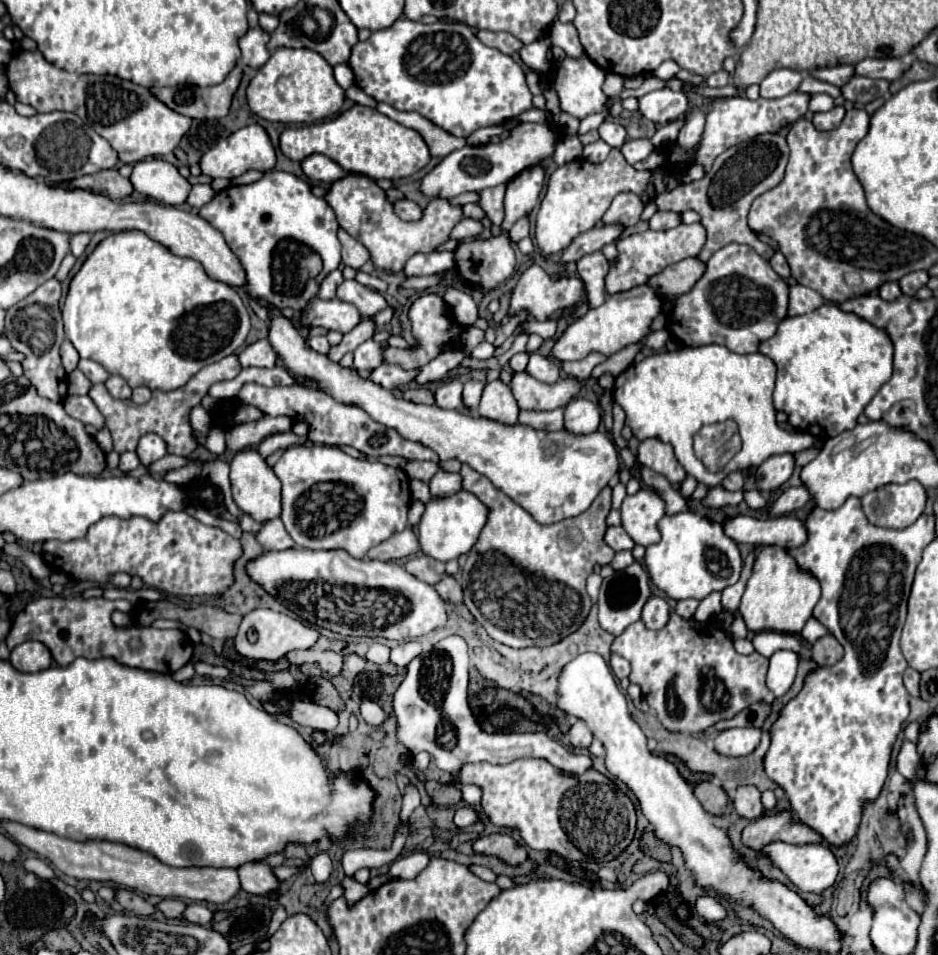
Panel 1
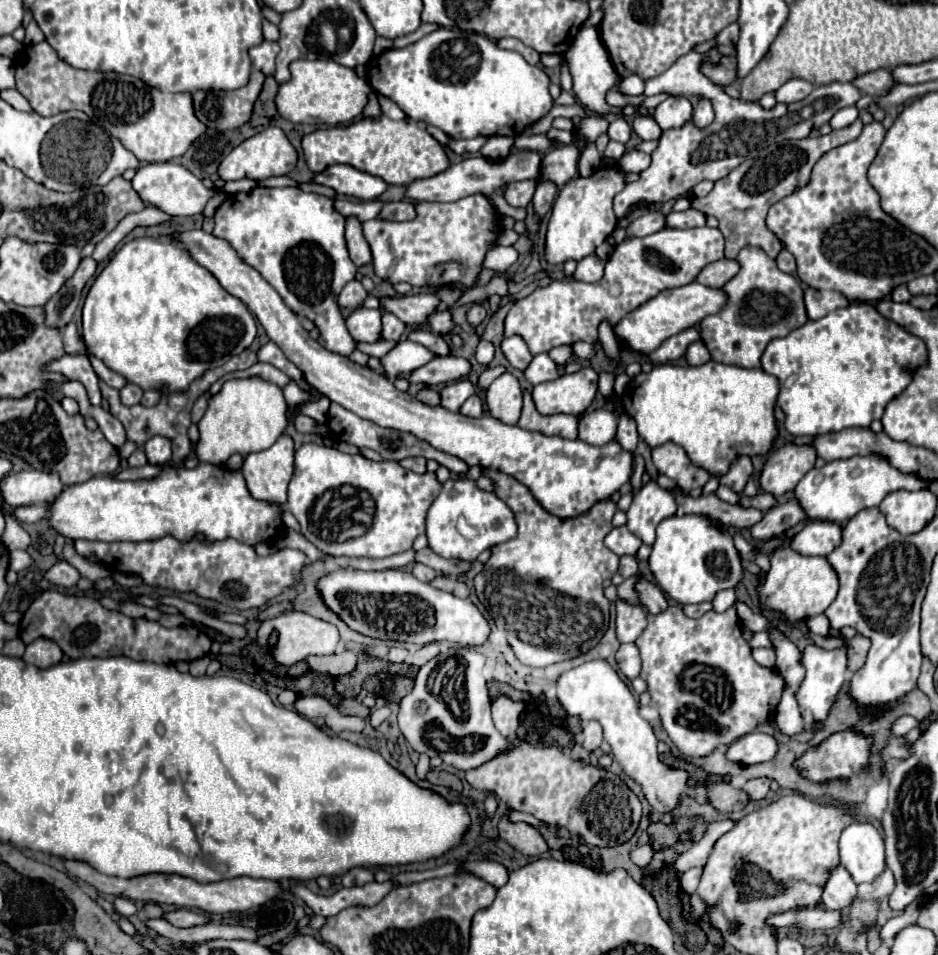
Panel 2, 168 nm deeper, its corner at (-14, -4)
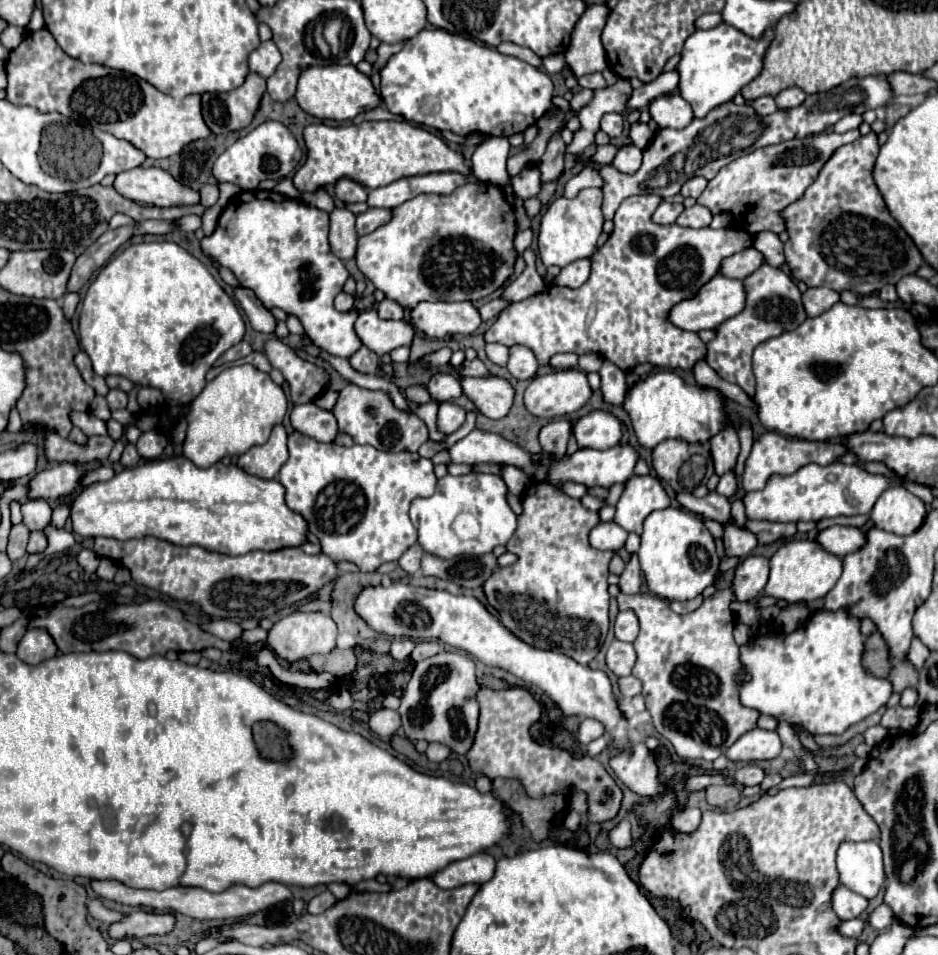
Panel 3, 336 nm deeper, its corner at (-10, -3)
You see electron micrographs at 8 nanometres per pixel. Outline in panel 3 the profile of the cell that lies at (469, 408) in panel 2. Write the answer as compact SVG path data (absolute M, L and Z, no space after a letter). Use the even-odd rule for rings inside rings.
M444 402L440 404L440 410L438 410L438 428L444 434L452 434L464 424L464 418L466 418L466 410L462 406L454 402Z

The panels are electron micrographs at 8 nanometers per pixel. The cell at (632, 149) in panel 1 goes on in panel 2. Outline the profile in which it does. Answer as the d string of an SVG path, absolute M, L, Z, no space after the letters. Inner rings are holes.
M628 151L618 161L618 169L624 173L642 173L644 169L648 169L648 165L650 165L650 155L642 151Z

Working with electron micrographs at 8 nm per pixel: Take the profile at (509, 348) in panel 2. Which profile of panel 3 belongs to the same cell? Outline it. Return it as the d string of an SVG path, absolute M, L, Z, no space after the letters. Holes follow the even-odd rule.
M486 344L486 354L494 364L506 366L508 356L510 356L510 348L506 348L504 344Z

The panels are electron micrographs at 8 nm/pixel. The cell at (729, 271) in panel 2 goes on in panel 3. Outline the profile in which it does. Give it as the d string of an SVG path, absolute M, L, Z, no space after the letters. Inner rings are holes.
M746 248L738 254L732 254L730 258L724 258L720 264L720 274L726 278L742 280L748 274L752 274L756 268L760 268L760 264L764 264L760 252L756 252L756 248Z

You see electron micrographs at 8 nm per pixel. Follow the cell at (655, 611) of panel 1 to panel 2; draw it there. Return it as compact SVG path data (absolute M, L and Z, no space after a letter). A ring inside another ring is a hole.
M638 579L634 583L634 591L640 593L640 603L650 611L650 613L662 613L668 603L666 603L666 597L664 593L658 589L658 585L654 585L652 581L648 579Z

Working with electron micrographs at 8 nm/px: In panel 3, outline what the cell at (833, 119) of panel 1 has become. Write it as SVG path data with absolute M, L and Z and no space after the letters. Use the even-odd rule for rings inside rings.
M850 130L844 134L822 132L808 138L786 140L768 148L760 148L734 160L724 166L706 186L698 204L706 206L712 214L730 212L736 226L744 226L740 230L756 236L758 232L770 230L780 234L784 230L784 222L780 220L780 210L786 208L792 200L798 200L804 190L816 180L820 168L828 162L836 148L854 142L860 136L858 130Z

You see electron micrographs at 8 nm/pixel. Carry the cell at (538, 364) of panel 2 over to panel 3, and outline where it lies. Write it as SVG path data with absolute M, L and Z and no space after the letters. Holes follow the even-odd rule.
M512 346L510 348L510 360L508 360L506 368L518 380L532 380L538 374L540 364L538 364L538 360L530 348Z

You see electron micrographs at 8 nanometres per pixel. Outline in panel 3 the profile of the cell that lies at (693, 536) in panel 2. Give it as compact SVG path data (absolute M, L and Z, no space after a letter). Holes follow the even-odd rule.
M664 508L656 510L644 520L644 532L640 536L640 568L646 578L646 586L652 594L664 600L692 600L704 592L704 588L714 586L720 572L720 558L716 552L716 542L704 520L684 508Z

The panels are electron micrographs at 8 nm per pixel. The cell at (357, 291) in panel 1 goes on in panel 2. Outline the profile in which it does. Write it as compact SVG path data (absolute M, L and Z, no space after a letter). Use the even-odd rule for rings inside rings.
M418 293L410 297L384 297L382 311L394 313L406 325L418 329L428 323L428 317L436 313L440 299L434 293Z

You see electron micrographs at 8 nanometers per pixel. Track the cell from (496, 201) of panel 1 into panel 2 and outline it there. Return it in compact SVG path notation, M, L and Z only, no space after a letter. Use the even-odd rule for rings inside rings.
M532 179L532 181L516 181L516 183L508 185L504 197L512 207L526 207L532 201L536 185L538 185L536 179Z

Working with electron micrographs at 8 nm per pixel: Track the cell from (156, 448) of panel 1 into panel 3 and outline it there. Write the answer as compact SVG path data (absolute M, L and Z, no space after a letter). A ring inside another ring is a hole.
M144 432L140 438L138 438L138 452L144 460L154 460L154 458L160 458L160 454L164 452L168 440L162 432Z

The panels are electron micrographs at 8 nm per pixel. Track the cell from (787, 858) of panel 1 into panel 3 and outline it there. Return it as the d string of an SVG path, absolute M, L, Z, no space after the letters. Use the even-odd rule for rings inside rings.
M842 884L832 892L832 908L840 920L850 920L860 916L866 910L866 906L868 906L866 898L848 890Z

